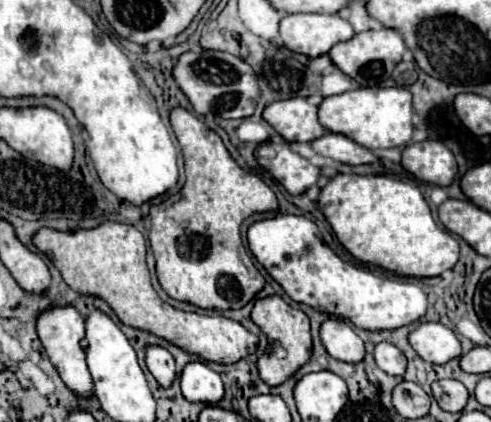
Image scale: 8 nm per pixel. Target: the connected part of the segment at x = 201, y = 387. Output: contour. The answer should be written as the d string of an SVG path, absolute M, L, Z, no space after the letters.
M190 362L180 378L182 394L190 402L218 404L224 396L224 384L220 374L210 370L204 362Z

